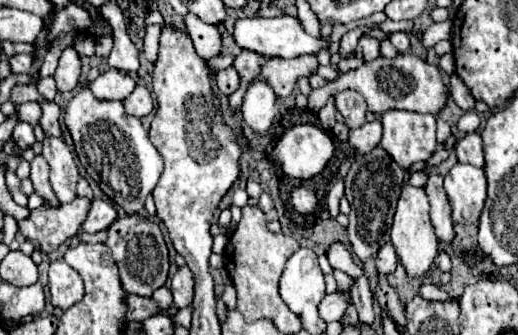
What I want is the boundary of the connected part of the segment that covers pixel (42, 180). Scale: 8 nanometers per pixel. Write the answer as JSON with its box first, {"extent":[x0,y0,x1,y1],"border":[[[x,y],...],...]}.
{"extent":[31,154,59,206],"border":[[[39,154],[31,160],[31,182],[35,186],[35,192],[41,194],[51,206],[59,206],[53,192],[51,192],[51,186],[49,186],[49,166],[47,166],[47,160]]]}

